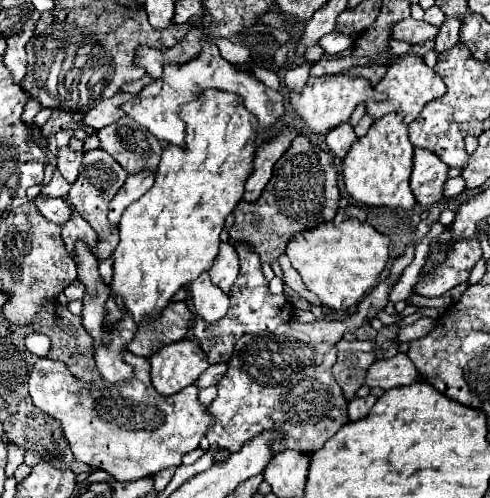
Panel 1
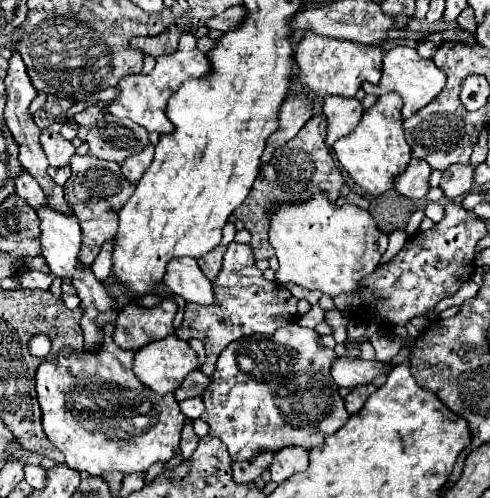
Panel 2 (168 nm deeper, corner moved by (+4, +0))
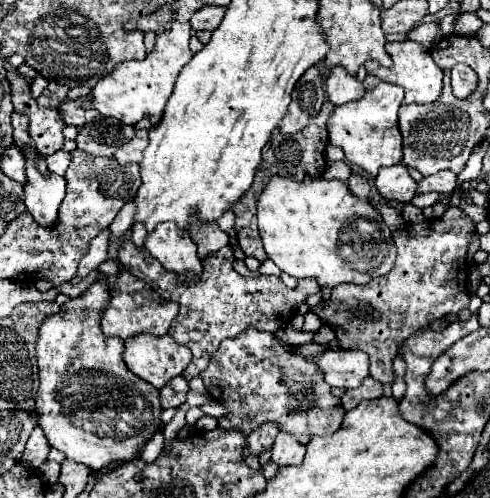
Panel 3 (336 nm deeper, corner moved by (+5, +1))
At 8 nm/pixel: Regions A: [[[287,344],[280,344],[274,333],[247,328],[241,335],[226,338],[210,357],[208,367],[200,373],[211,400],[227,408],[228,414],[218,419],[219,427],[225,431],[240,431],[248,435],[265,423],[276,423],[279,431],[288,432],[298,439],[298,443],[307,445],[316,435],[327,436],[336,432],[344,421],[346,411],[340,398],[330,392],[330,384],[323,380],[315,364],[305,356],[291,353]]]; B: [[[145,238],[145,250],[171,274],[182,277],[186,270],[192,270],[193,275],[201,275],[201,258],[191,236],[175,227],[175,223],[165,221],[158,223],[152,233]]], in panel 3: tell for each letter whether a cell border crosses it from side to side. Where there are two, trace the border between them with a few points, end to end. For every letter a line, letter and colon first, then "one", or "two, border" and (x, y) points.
A: one
B: one

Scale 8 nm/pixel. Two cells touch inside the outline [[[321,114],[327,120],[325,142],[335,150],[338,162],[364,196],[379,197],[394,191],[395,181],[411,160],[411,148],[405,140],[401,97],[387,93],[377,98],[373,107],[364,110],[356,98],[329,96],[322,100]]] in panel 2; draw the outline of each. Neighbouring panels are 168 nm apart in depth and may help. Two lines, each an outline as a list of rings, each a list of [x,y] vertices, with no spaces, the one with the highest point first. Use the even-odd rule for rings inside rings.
[[[397,93],[378,97],[373,107],[364,110],[359,126],[331,146],[338,162],[366,197],[379,197],[394,191],[397,177],[406,171],[411,160],[411,148],[403,130],[402,106],[401,97]]]
[[[329,96],[322,100],[321,114],[327,120],[325,142],[329,147],[338,139],[350,135],[362,119],[364,108],[356,98]]]

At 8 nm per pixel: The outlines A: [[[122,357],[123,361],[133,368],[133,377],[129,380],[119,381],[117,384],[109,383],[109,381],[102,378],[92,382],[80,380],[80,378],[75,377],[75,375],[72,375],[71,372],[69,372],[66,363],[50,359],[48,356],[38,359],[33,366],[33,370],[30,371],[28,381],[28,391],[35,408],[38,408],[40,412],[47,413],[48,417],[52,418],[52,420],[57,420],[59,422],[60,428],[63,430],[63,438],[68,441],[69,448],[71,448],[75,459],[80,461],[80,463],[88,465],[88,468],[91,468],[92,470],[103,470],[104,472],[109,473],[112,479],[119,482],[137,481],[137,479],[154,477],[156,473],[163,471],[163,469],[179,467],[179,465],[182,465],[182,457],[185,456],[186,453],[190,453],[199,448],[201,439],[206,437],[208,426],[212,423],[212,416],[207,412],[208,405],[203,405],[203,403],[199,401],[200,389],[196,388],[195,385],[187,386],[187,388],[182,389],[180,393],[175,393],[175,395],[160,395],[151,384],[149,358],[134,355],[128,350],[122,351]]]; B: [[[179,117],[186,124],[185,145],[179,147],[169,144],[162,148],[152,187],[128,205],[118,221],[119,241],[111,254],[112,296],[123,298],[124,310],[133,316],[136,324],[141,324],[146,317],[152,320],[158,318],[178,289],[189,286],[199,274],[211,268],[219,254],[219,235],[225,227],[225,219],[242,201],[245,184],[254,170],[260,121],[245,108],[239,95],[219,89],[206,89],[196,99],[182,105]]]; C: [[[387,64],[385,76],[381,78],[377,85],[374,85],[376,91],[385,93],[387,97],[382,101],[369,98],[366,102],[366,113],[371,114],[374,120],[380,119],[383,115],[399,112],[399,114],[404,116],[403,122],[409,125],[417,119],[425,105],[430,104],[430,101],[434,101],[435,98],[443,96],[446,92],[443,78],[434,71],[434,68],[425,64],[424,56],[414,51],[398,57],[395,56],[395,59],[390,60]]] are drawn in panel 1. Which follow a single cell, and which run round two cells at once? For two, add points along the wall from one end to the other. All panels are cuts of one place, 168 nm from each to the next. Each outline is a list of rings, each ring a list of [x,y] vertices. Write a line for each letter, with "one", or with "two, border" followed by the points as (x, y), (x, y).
A: one
B: one
C: one

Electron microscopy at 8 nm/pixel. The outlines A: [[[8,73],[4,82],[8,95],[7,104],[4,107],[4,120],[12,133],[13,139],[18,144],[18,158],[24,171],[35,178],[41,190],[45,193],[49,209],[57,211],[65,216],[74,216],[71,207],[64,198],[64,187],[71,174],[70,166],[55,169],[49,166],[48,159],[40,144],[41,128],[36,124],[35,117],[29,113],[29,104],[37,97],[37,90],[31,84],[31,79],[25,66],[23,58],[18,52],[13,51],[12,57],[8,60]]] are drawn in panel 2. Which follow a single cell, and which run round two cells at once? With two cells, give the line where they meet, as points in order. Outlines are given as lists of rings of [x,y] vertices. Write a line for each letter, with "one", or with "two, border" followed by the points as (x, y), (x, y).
A: two, border (49, 166), (46, 169), (48, 176), (56, 184), (62, 186)

